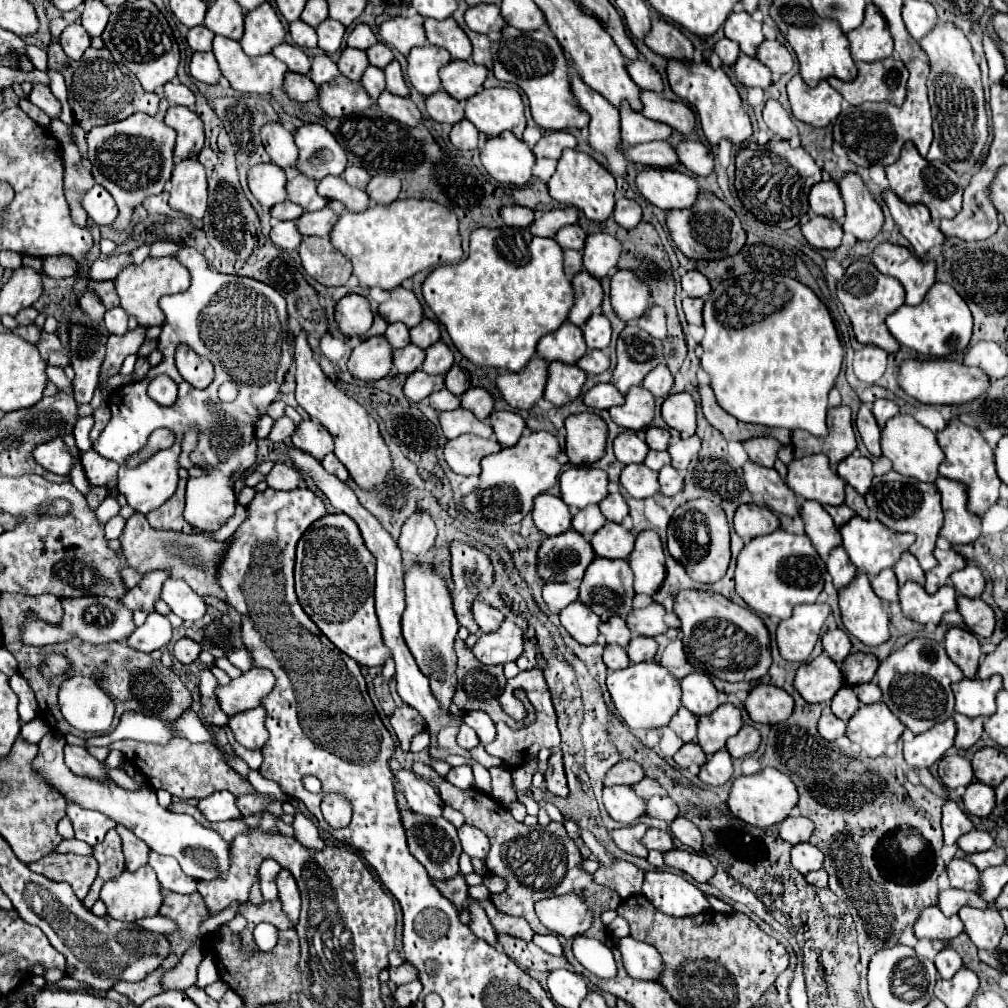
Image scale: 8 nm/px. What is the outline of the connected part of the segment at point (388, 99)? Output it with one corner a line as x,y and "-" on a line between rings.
383,91
377,99
377,105
385,115
389,115
391,119
395,119
403,125
415,127
421,123
421,113
409,97
399,97
399,95
393,95
389,91

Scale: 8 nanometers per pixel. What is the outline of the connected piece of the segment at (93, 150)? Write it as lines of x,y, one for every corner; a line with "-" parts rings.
135,113
121,123
109,123
103,127
93,127
87,135
91,163
91,173
99,185
103,185
115,199
119,215
111,225
117,231
131,227
131,213
135,205
143,203
145,197
157,195
165,189
165,183
171,179
173,171
173,147
175,133
157,117

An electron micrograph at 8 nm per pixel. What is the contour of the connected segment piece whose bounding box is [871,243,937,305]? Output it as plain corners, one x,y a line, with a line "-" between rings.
877,245
871,261
883,275
895,277
905,287
907,305
919,305
935,283
935,261
921,261
901,245

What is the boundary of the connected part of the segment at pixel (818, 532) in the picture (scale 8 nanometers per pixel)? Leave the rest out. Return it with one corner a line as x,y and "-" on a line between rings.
799,499
799,509
801,509
799,517
805,523
805,535
809,535
811,543
817,549
817,553
821,555
821,559
827,561
831,549
841,545
839,529
835,527
829,513
817,501

